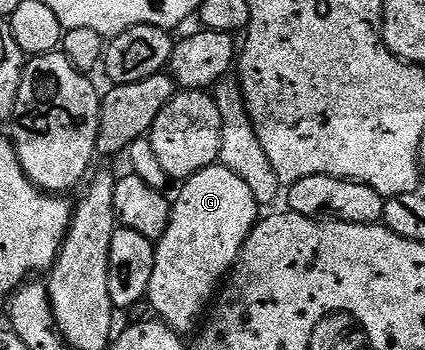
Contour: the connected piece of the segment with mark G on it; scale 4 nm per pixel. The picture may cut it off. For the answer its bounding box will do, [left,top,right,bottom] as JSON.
[145,163,261,334]

